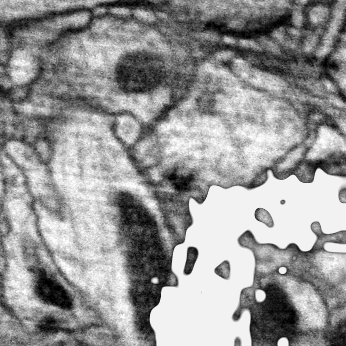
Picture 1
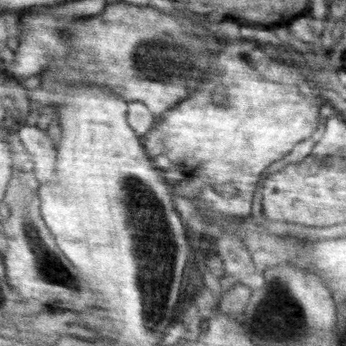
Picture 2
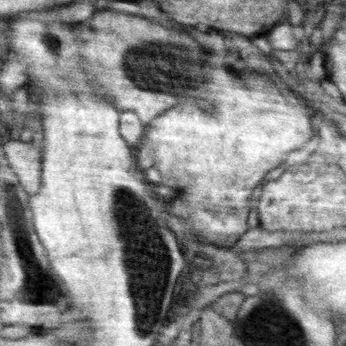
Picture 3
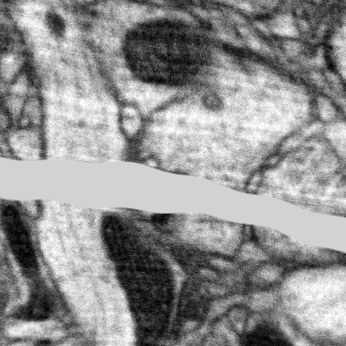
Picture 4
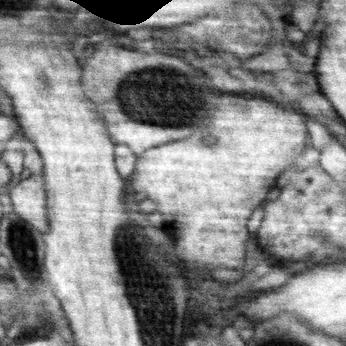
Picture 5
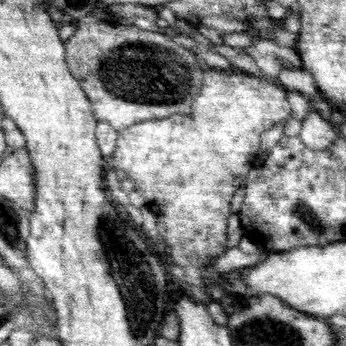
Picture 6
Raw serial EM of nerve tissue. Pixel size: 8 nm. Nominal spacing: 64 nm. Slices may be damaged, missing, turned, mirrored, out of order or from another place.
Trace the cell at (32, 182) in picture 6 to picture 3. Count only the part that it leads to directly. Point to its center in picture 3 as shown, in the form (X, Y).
(26, 160)

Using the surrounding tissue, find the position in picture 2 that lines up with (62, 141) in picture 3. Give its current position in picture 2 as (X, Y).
(75, 128)

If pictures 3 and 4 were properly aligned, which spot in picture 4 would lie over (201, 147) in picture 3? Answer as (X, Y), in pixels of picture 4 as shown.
(203, 137)

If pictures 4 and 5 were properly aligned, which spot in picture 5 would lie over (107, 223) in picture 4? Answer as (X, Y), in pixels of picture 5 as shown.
(119, 231)

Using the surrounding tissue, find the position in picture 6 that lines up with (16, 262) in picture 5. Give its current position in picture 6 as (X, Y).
(0, 241)

